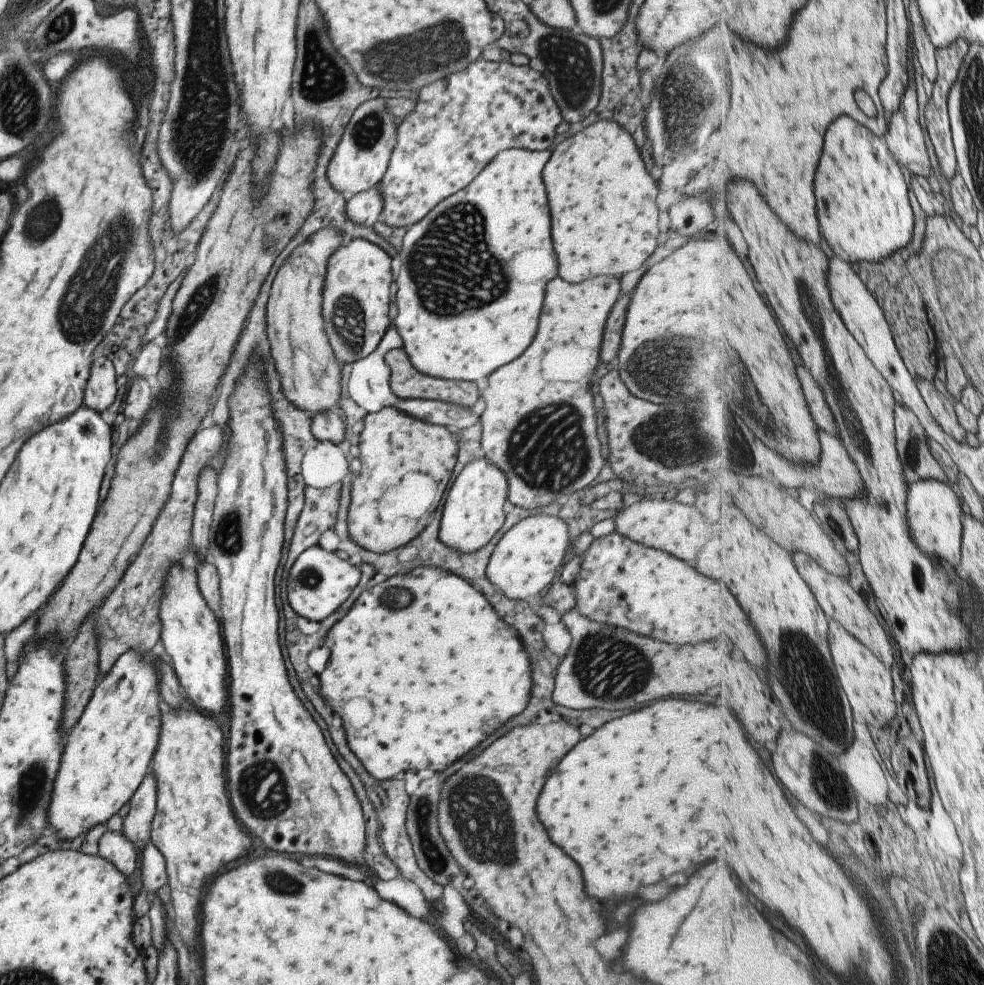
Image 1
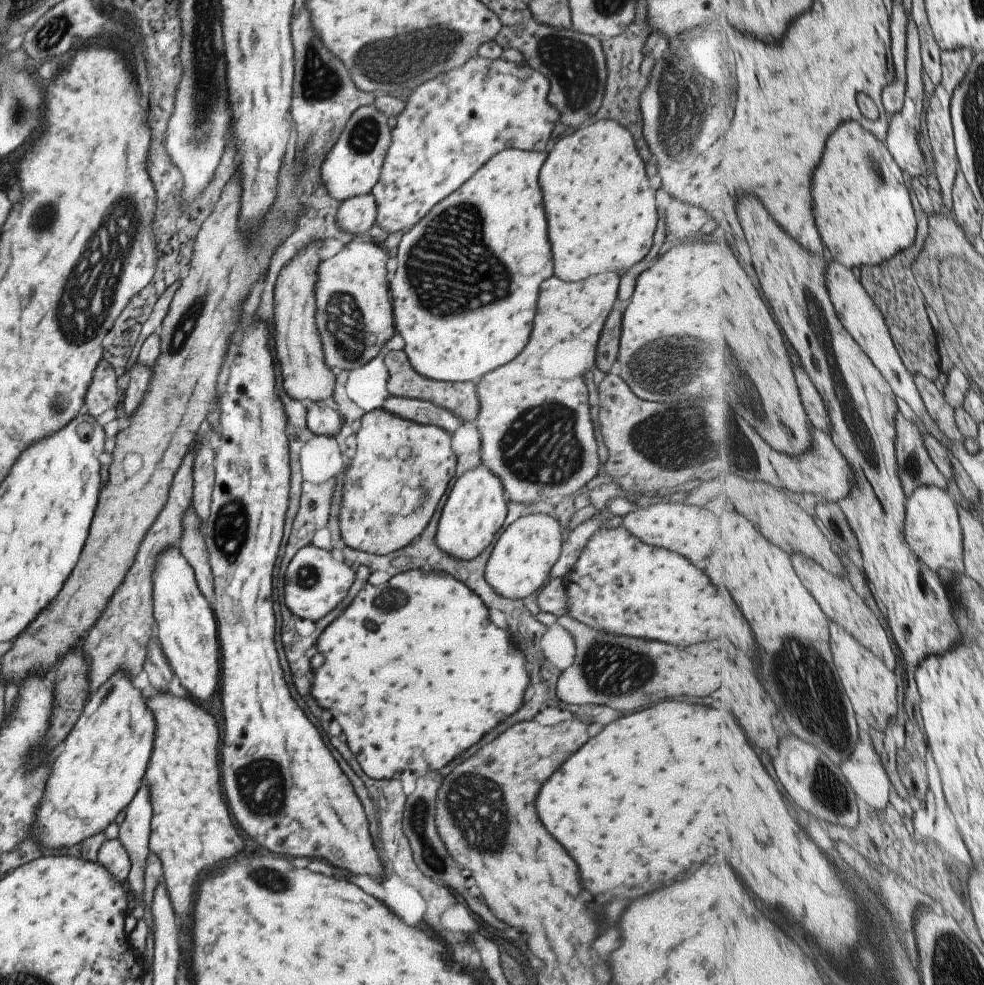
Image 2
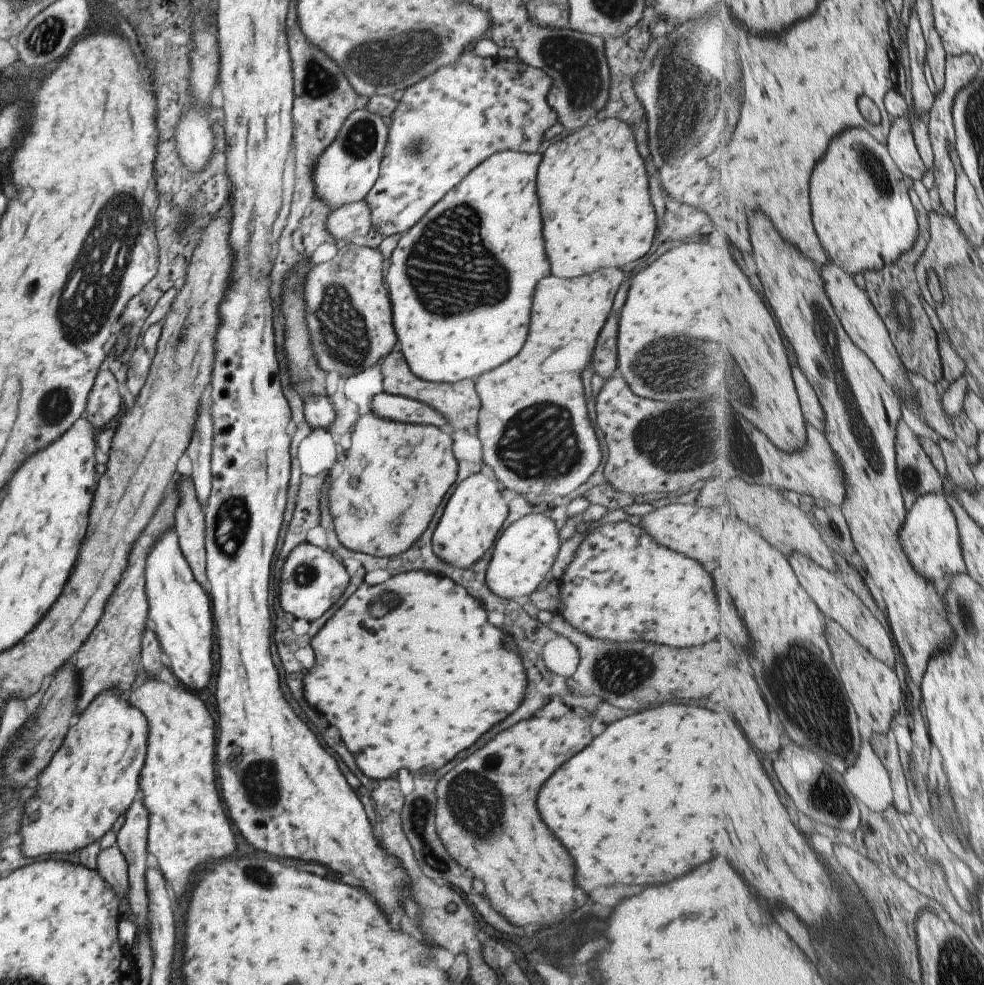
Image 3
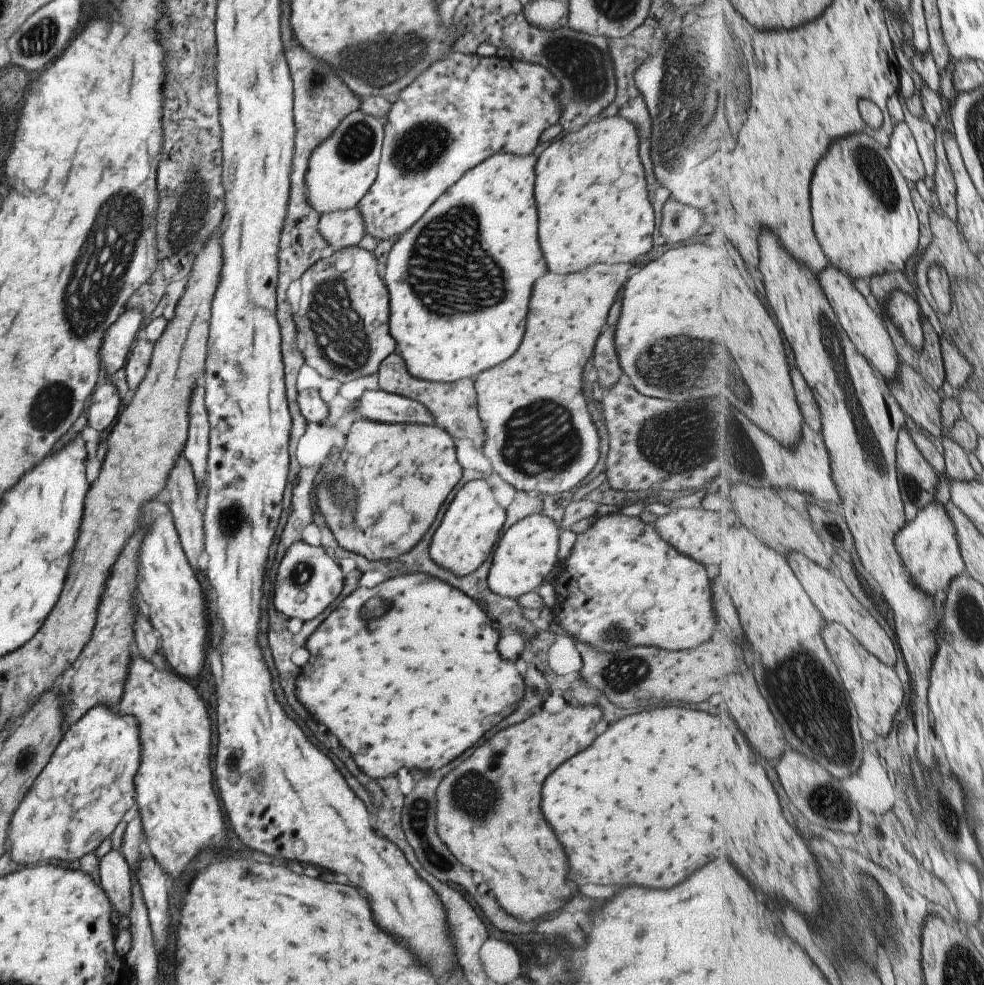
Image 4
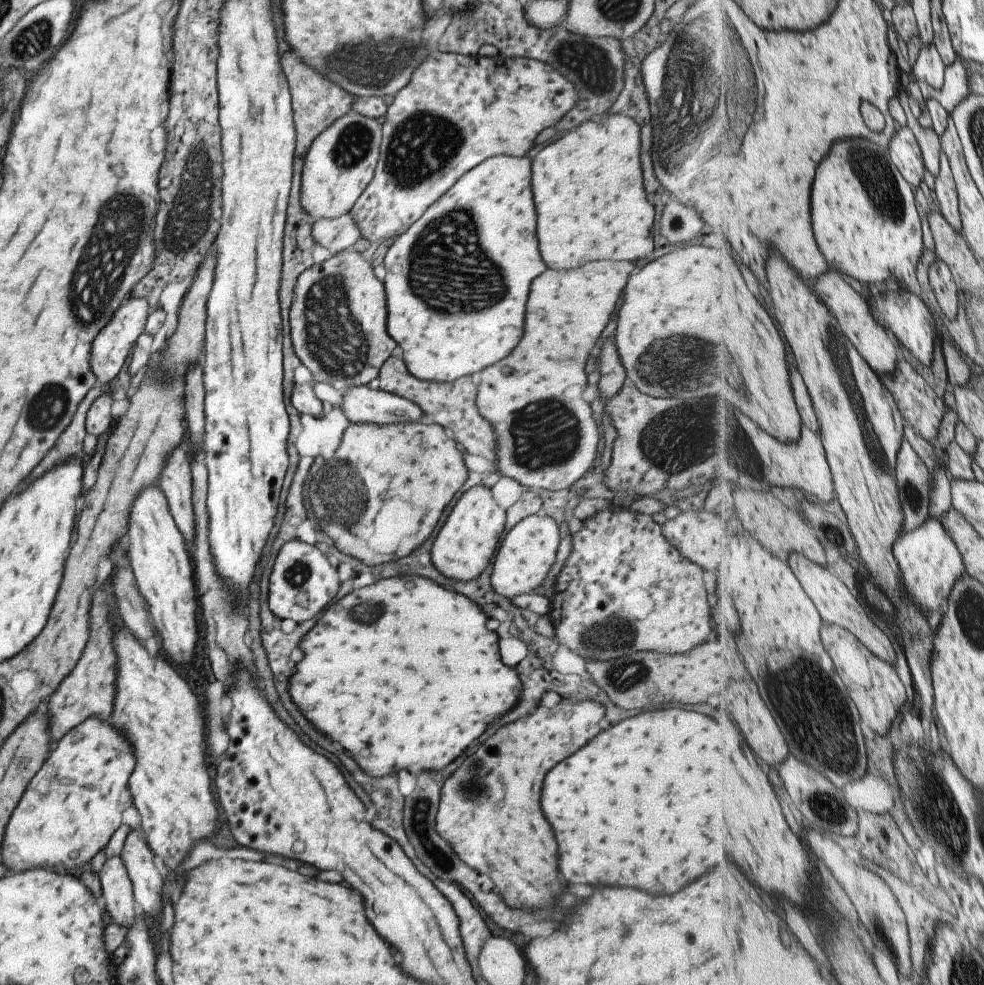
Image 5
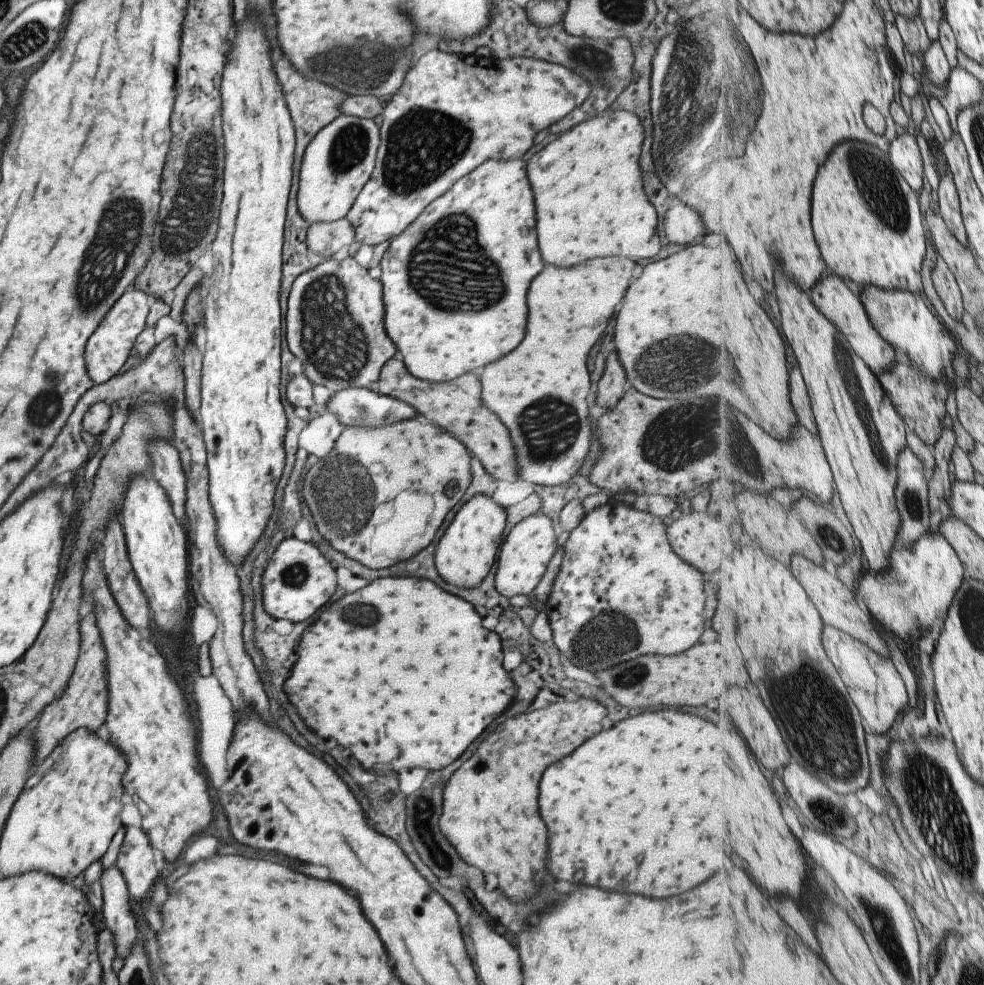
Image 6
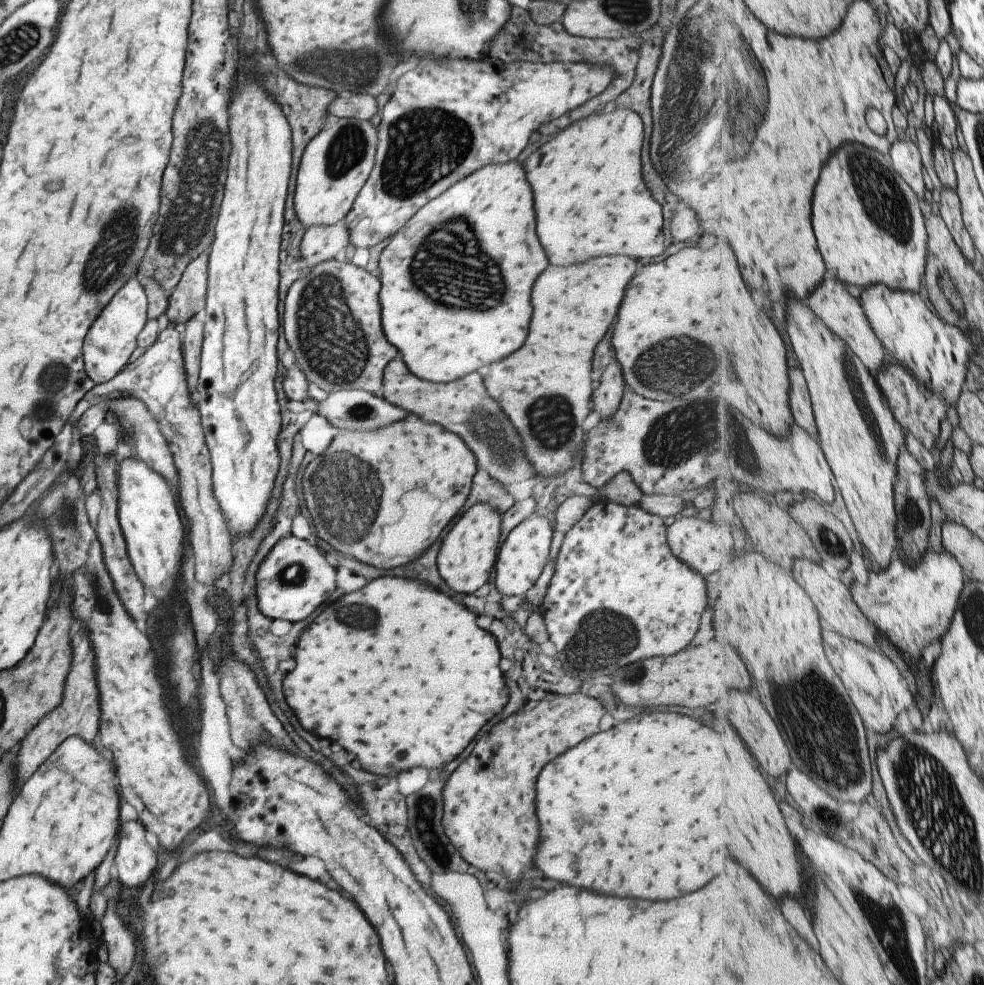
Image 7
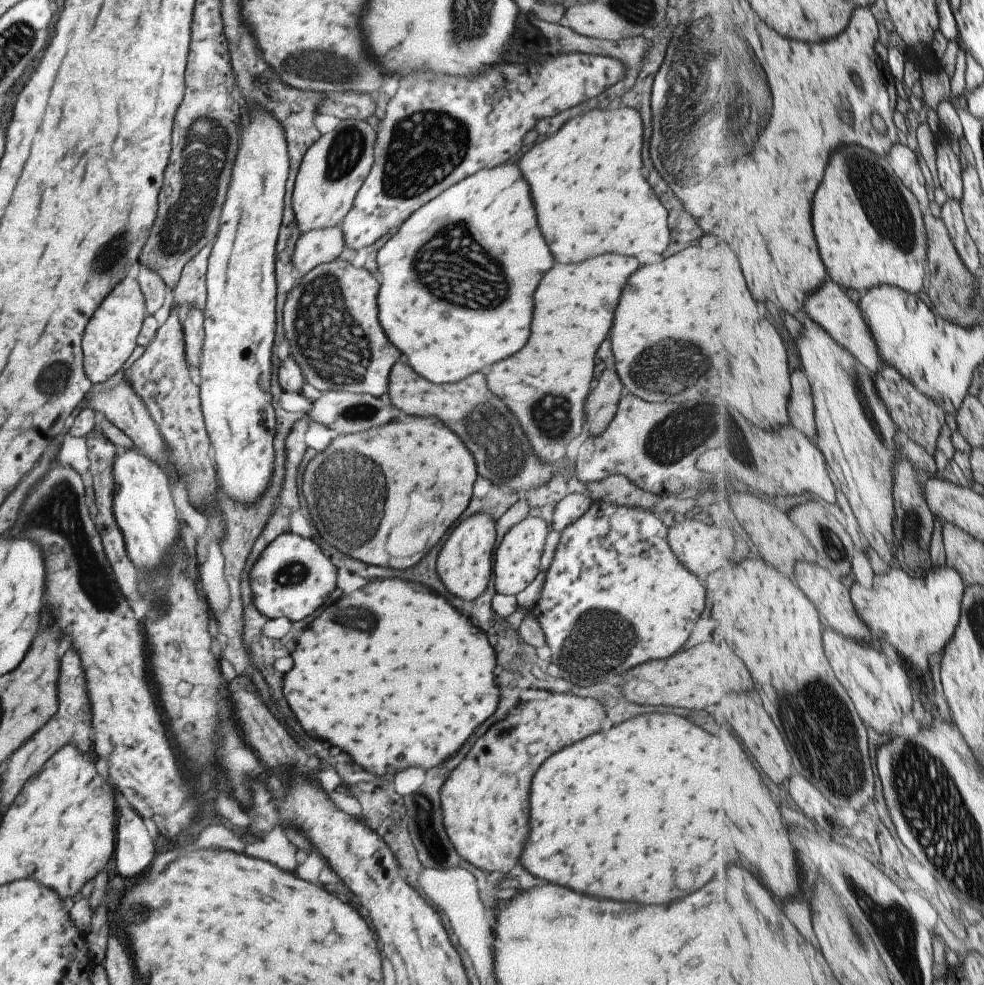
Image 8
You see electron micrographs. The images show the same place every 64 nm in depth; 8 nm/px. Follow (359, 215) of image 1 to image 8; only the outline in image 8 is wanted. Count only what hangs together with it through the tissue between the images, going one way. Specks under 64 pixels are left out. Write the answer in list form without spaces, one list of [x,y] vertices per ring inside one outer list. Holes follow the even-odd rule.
[[[340,225],[324,230],[310,230],[300,235],[296,242],[292,252],[292,266],[300,276],[306,276],[315,266],[338,259],[344,246]]]

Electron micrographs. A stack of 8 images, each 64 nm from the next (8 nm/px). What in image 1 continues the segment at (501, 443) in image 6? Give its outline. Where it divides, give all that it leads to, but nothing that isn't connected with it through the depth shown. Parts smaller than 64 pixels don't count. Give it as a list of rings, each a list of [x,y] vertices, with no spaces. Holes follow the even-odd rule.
[[[403,348],[390,349],[386,352],[385,361],[391,372],[390,388],[392,388],[392,392],[394,392],[398,398],[430,399],[433,401],[448,402],[448,404],[454,404],[454,406],[470,408],[470,410],[472,410],[472,406],[478,401],[478,398],[480,398],[478,386],[475,382],[439,379],[418,372],[410,362]]]

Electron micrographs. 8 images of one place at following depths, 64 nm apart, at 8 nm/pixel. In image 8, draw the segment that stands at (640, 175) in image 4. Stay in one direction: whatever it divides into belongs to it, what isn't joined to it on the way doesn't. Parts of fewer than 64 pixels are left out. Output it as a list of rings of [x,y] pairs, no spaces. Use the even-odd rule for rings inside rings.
[[[620,105],[572,118],[554,136],[522,152],[518,170],[530,184],[538,226],[556,262],[572,264],[600,254],[664,252],[670,243],[668,212],[642,176],[642,144],[640,114]]]

